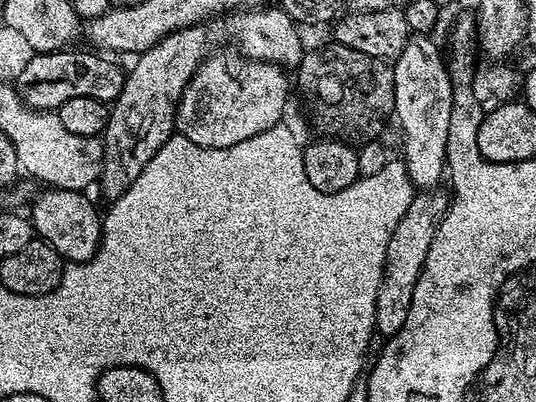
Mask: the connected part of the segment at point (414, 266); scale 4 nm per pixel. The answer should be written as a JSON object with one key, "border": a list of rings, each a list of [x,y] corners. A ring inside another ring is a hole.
{"border":[[[426,189],[413,194],[406,213],[402,215],[390,237],[389,246],[386,247],[386,262],[383,263],[383,282],[378,289],[375,303],[376,330],[381,336],[392,336],[405,325],[418,275],[424,270],[430,243],[433,242],[439,222],[448,209],[449,194],[440,190]]]}

